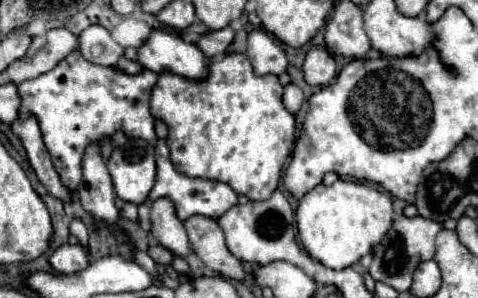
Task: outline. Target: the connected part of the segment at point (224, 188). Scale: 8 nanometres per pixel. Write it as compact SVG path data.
M159 140L157 146L155 146L155 160L157 160L157 180L155 180L155 186L149 194L151 200L155 198L161 198L161 196L167 196L175 202L177 206L177 216L181 220L193 216L193 214L203 214L203 216L209 216L209 218L219 218L223 216L231 206L237 204L237 194L223 182L217 182L217 180L203 180L203 178L187 178L183 174L179 174L171 160L169 160L169 148L165 144L165 140Z

